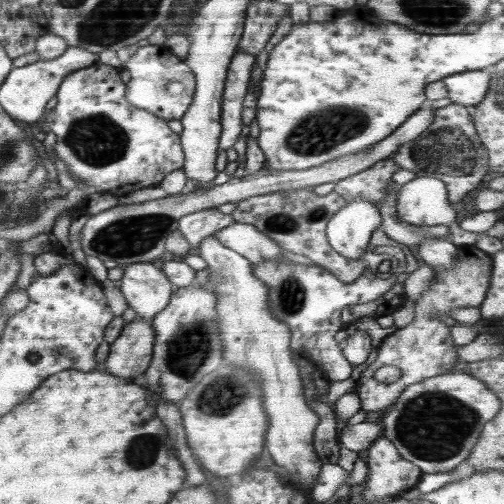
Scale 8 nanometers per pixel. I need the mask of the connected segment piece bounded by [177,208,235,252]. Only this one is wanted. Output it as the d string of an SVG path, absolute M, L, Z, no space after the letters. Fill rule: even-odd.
M214 208L182 216L178 220L177 230L182 232L182 236L185 236L186 242L194 252L194 248L198 247L204 238L234 223L232 215Z

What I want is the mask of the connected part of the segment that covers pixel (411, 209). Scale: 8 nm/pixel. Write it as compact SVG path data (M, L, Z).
M430 176L416 177L410 182L399 186L399 193L396 199L396 215L398 219L404 221L405 223L410 223L418 225L421 227L432 227L436 224L446 224L448 225L450 239L453 244L458 246L474 246L476 240L478 240L478 232L464 232L460 228L457 215L459 212L454 209L454 204L448 201L448 190L446 189L446 184L442 180L432 178Z

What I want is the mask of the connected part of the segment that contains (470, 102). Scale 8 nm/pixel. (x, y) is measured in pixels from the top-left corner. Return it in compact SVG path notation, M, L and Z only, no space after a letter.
M485 69L457 72L443 78L450 103L466 108L476 106L486 96L490 73Z

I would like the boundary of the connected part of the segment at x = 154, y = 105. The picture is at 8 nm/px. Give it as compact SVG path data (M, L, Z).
M149 44L140 47L128 58L125 68L130 72L130 81L126 84L125 98L135 108L152 112L168 122L181 120L190 107L195 93L195 74L185 61L174 56L165 45Z

